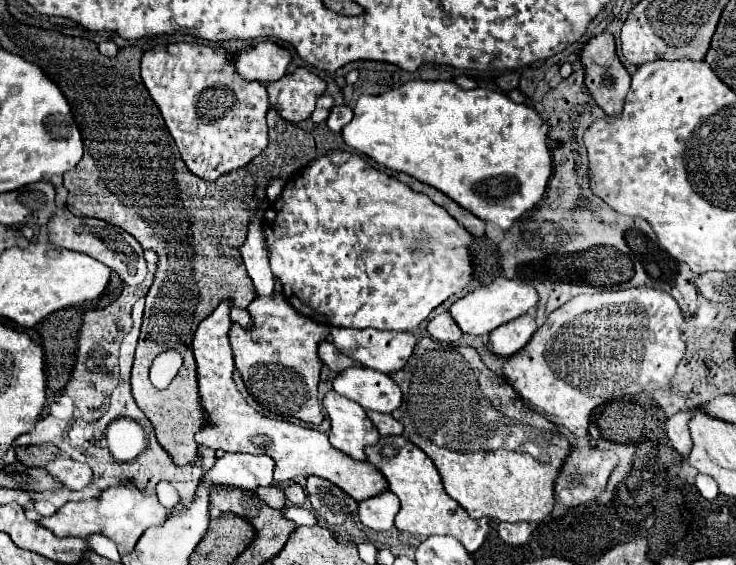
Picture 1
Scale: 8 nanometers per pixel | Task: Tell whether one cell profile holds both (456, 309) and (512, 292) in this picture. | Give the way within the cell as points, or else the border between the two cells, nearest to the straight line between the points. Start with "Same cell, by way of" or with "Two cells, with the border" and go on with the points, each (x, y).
Same cell, by way of (484, 299)

